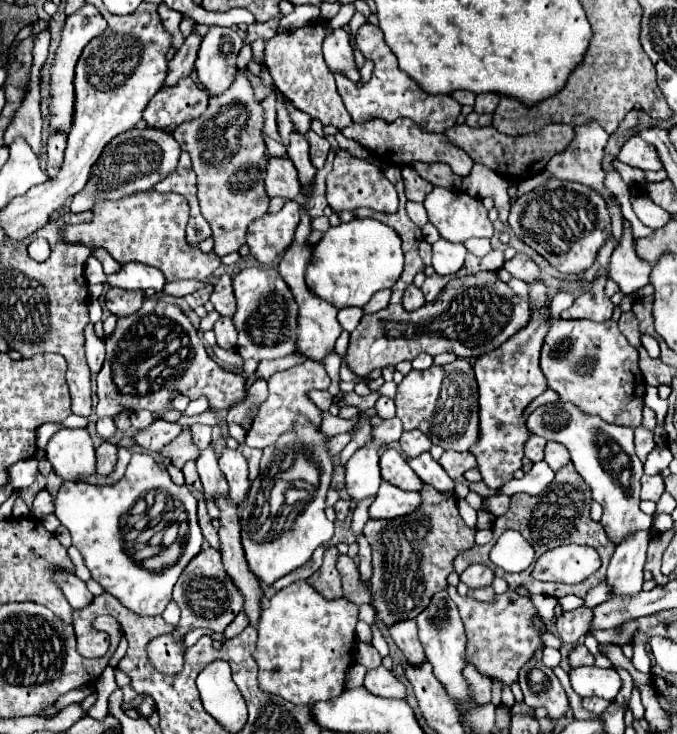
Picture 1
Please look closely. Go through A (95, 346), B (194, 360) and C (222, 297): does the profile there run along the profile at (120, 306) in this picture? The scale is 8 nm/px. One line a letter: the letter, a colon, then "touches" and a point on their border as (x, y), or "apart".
A: apart
B: touches (135, 312)
C: apart

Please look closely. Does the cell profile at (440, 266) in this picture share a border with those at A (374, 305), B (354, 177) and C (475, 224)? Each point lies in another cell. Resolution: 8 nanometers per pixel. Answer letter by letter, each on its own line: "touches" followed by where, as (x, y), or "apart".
A: apart
B: apart
C: touches (451, 241)

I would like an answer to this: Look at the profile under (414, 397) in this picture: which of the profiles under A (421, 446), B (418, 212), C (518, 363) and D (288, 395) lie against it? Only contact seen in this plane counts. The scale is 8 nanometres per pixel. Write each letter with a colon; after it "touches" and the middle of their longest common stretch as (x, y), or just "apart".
A: touches (422, 432)
B: apart
C: touches (478, 407)
D: apart

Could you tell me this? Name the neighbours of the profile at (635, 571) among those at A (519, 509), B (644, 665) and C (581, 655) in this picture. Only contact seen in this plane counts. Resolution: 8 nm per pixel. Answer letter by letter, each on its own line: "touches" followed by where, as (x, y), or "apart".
A: touches (609, 561)
B: apart
C: apart

